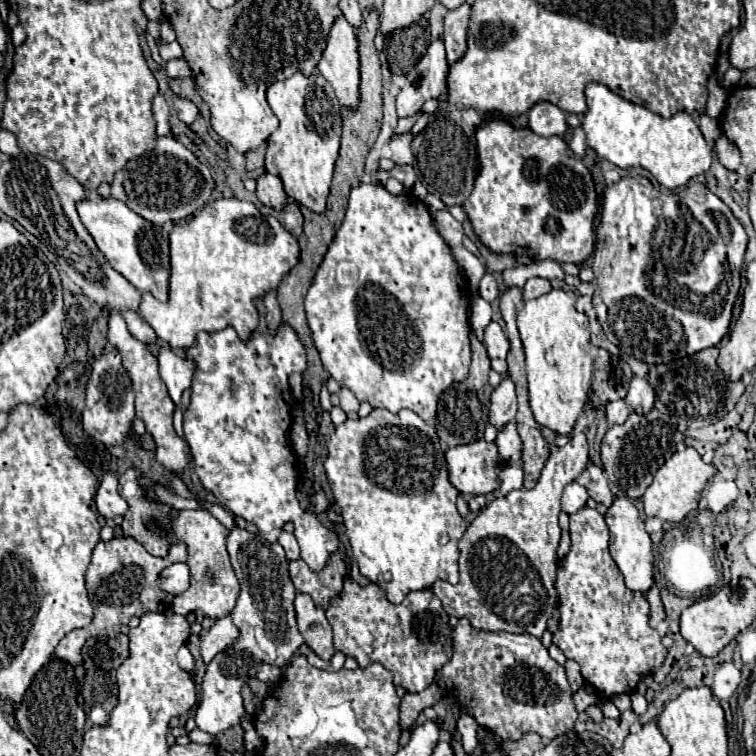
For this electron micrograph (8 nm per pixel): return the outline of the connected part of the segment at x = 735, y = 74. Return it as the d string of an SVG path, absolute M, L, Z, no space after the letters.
M729 67L729 69L725 71L723 79L721 79L721 85L723 85L725 89L729 89L729 87L735 87L735 85L739 85L739 79L741 79L741 71L739 71L739 69L733 69L733 67Z

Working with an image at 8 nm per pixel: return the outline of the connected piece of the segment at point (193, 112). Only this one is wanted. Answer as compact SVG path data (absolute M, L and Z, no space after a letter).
M173 95L173 103L177 117L179 117L183 123L191 125L191 123L199 117L199 109L197 109L195 104L191 101L183 100L176 95Z

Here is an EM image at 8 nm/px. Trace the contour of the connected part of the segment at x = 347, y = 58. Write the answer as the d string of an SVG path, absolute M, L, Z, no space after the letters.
M339 15L329 31L329 39L317 71L331 83L341 105L355 107L359 101L359 55L355 29Z

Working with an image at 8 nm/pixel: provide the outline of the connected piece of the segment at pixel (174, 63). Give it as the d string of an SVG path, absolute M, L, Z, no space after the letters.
M171 59L167 61L167 77L189 77L191 69L185 59Z

